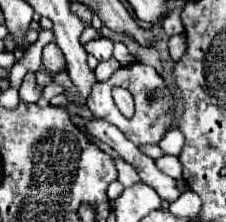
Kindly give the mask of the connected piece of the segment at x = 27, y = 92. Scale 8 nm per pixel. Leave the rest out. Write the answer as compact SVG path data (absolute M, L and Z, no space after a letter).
M28 72L19 88L19 98L26 103L37 103L41 98L43 87L36 84L35 74Z

